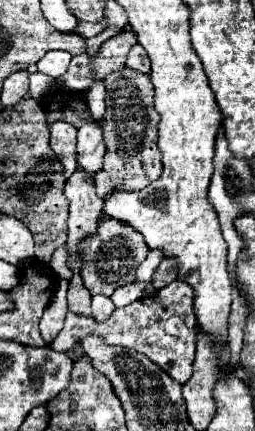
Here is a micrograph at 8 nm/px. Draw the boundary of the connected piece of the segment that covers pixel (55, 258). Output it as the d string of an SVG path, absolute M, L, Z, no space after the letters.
M66 247L56 249L54 255L52 255L52 259L50 259L50 267L52 267L52 271L54 271L60 279L70 279L70 277L72 277L72 271L68 269L66 259L68 259L68 251L66 251Z

